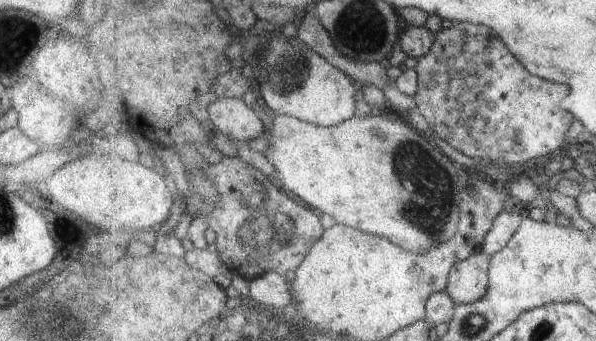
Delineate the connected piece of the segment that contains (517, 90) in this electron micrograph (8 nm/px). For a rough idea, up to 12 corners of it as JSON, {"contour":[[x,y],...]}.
{"contour":[[454,23],[418,60],[416,108],[488,165],[565,144],[563,84],[487,26]]}

